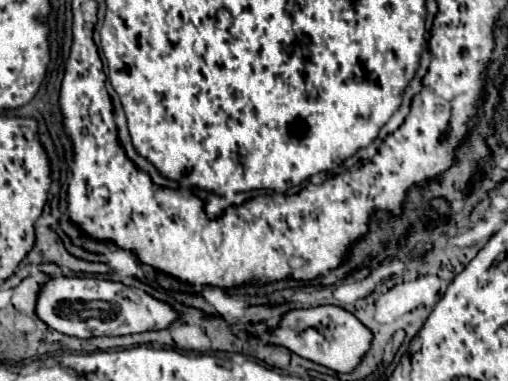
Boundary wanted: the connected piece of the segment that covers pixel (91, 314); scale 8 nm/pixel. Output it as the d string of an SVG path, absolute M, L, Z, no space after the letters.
M59 276L51 278L43 292L39 294L37 304L39 318L49 324L51 328L77 338L91 338L91 336L123 336L123 334L137 334L147 330L165 330L179 318L179 312L149 296L145 290L125 286L121 282L99 280L99 278L77 278L77 276Z

